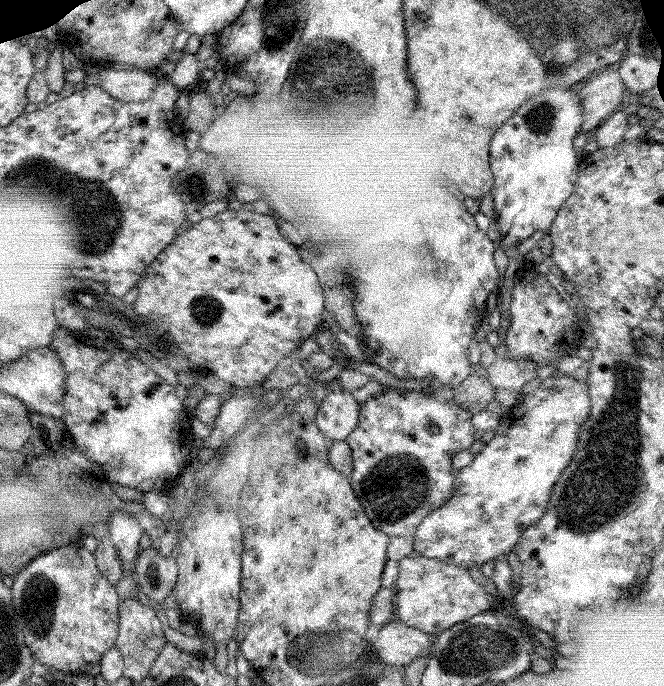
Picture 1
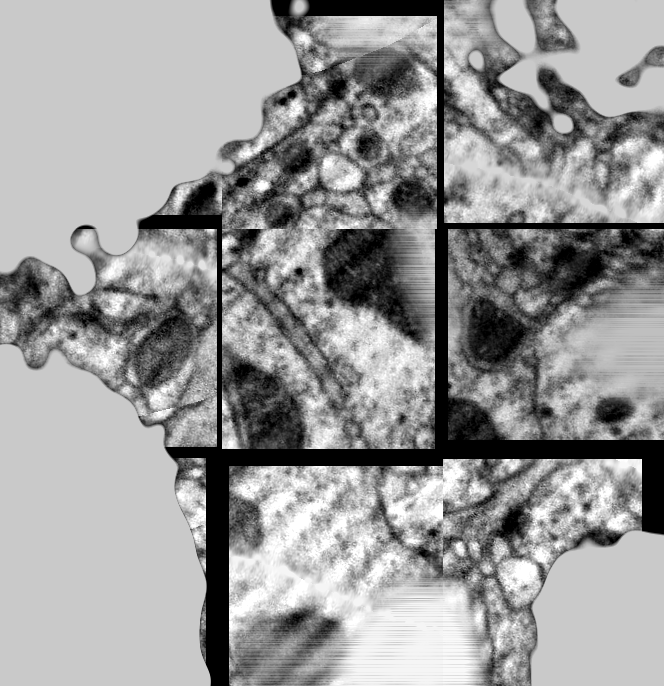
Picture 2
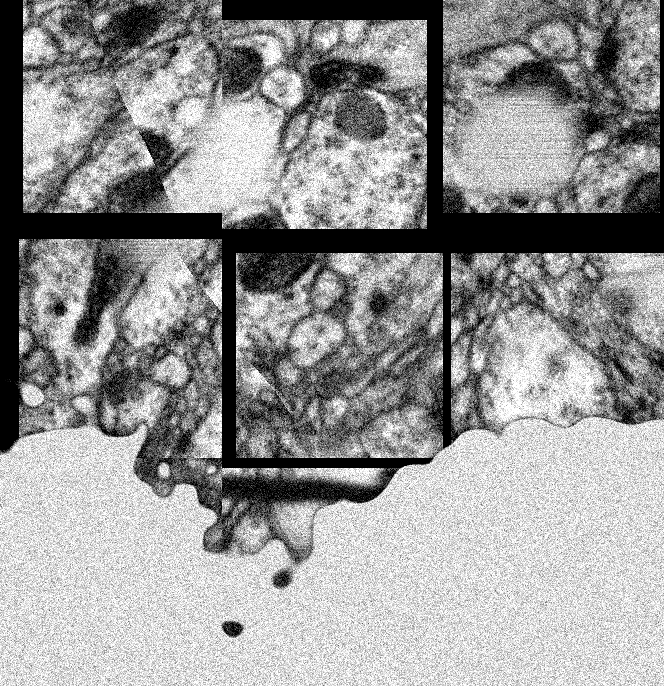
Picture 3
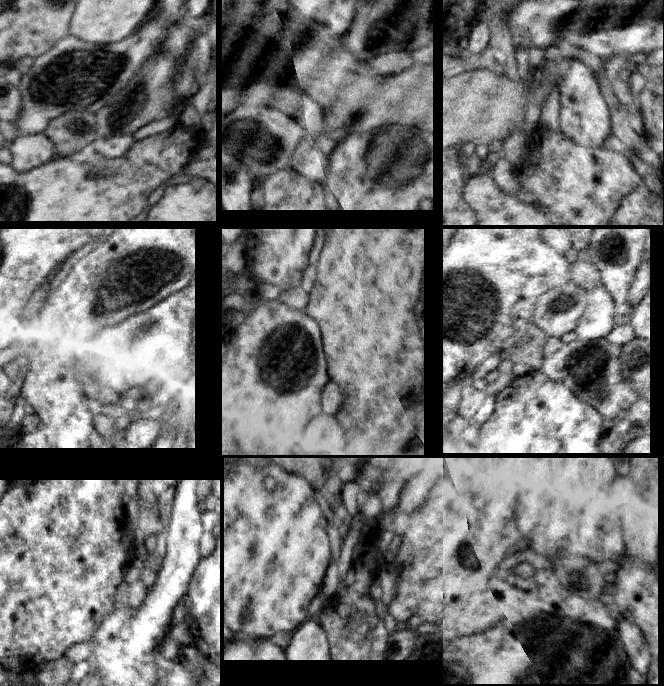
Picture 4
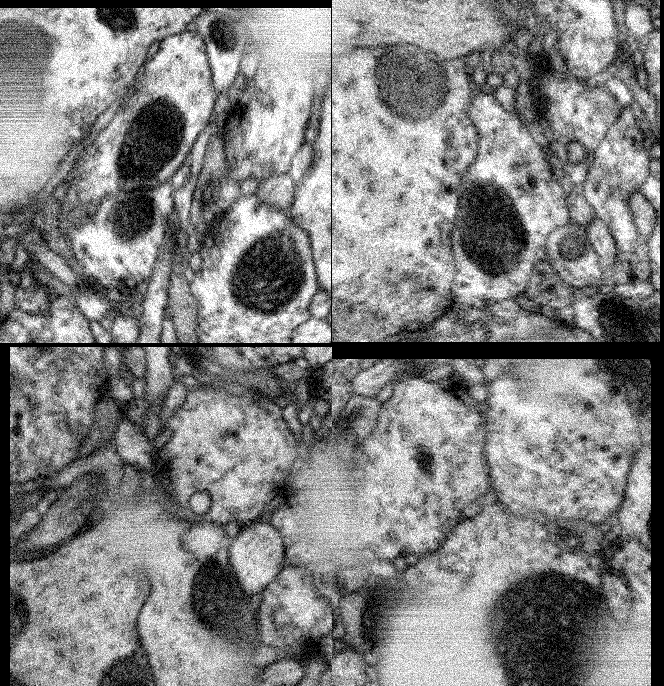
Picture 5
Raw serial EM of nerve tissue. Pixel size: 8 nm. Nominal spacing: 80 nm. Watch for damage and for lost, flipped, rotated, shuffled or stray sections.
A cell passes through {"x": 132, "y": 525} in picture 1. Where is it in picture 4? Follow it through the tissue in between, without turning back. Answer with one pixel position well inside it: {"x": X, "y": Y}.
{"x": 595, "y": 325}

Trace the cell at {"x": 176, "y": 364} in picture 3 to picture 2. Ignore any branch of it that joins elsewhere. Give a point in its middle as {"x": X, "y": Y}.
{"x": 578, "y": 168}

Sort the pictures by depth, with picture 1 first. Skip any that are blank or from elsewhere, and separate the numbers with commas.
1, 3, 2, 4, 5

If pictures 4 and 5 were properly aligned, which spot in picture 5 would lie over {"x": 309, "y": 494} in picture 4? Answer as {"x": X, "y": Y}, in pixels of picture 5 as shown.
{"x": 275, "y": 404}

